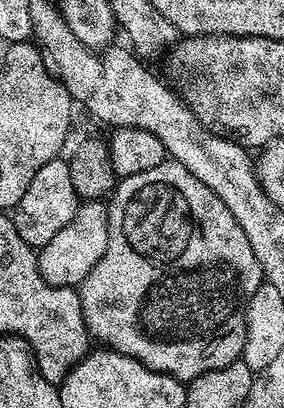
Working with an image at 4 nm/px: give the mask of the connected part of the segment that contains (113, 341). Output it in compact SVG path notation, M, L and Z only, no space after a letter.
M166 159L163 163L159 163L159 167L151 167L151 171L139 171L139 175L131 175L118 180L117 188L113 190L107 201L109 207L109 226L107 227L107 251L103 251L103 259L99 259L99 263L95 263L95 267L91 267L91 275L87 275L87 279L83 279L83 283L79 286L81 295L81 306L83 307L83 315L85 316L85 326L89 329L90 338L97 337L102 346L108 347L122 353L128 357L133 357L139 363L146 365L148 369L154 369L157 373L165 373L169 377L173 377L176 381L188 383L194 381L199 375L203 375L207 371L215 371L219 367L227 367L227 363L238 360L245 346L247 339L247 307L251 295L255 295L255 291L259 291L259 287L265 281L263 271L259 267L259 259L255 259L255 251L251 251L251 243L247 240L247 234L243 232L243 227L239 227L239 223L235 223L235 215L231 215L231 211L227 211L227 207L223 204L223 199L219 199L219 195L215 195L215 191L211 191L211 187L207 187L207 183L199 183L199 179L195 179L195 175L191 175L191 171L187 171L187 167L183 167L183 163Z

